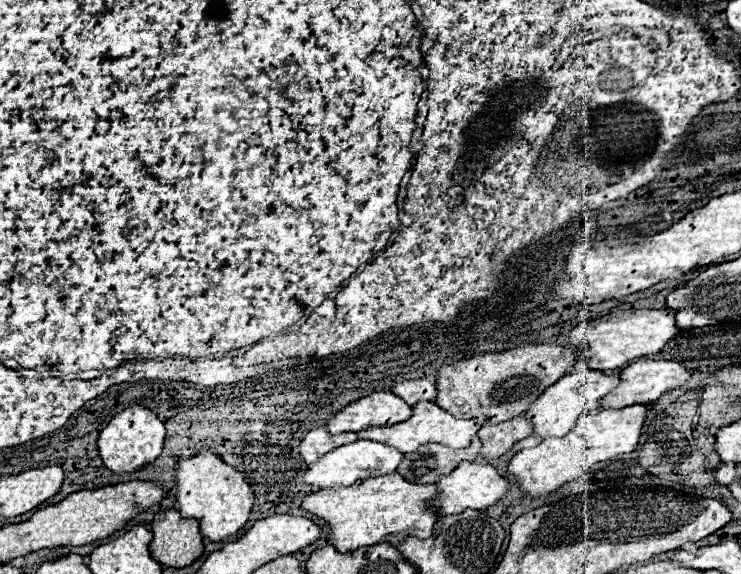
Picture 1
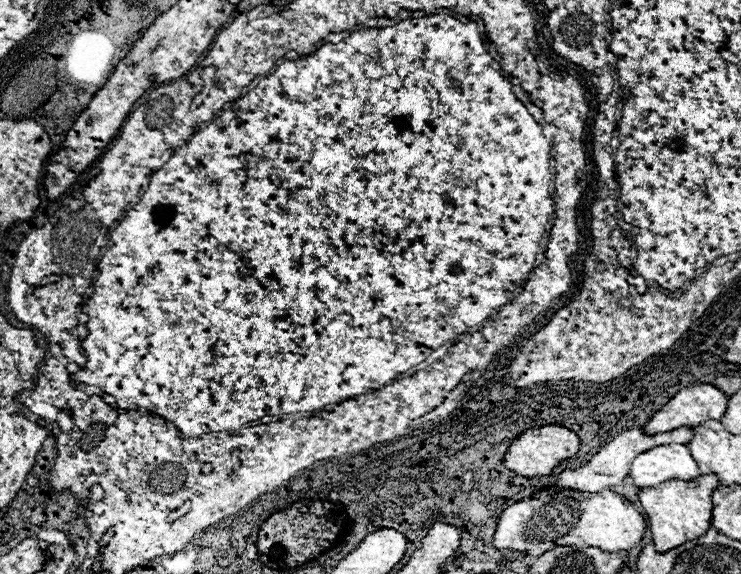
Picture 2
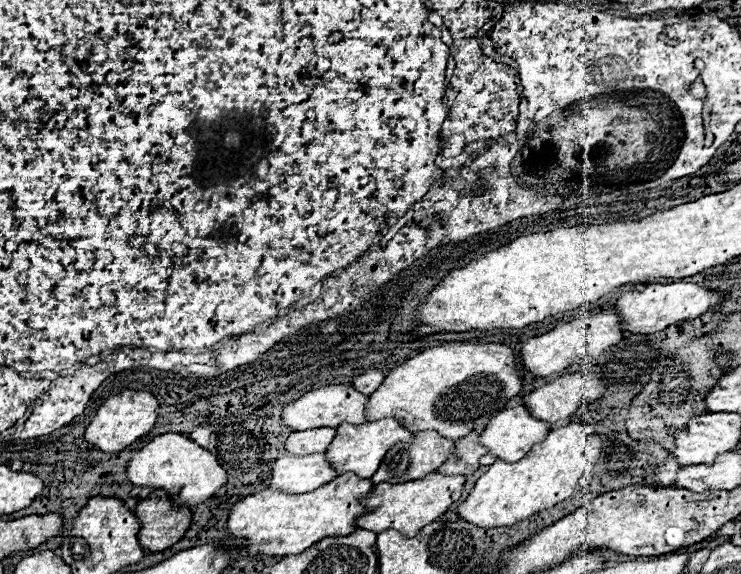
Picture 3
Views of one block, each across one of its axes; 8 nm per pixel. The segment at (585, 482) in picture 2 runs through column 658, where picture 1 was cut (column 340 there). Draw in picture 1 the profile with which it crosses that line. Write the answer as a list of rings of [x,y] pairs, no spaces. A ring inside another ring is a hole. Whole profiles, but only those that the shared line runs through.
[[[316,428],[310,430],[304,440],[300,442],[300,456],[304,462],[316,462],[320,454],[326,454],[328,450],[334,450],[336,446],[342,446],[344,442],[354,442],[356,434],[354,432],[344,432],[344,434],[330,434],[326,428]]]

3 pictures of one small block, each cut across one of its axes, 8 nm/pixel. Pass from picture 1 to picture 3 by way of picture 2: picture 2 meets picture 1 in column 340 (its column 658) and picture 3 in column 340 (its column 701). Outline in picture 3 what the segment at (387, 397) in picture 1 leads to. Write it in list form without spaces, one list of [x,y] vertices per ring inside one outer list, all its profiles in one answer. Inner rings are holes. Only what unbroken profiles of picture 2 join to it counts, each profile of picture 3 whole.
[[[346,384],[324,386],[318,390],[306,392],[300,400],[288,404],[282,414],[282,424],[290,426],[294,430],[310,430],[310,428],[322,428],[322,426],[338,428],[342,422],[364,424],[364,422],[368,422],[368,418],[366,418],[368,400],[370,400],[370,396],[358,392],[354,386],[346,386]]]

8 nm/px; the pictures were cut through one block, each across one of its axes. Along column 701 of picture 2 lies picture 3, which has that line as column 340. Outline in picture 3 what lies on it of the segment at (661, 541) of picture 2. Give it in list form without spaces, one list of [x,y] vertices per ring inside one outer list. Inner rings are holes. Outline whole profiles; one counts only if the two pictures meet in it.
[[[346,472],[338,476],[334,482],[328,482],[304,494],[286,494],[268,488],[264,492],[256,492],[244,498],[232,508],[226,532],[234,538],[246,540],[242,554],[302,554],[326,536],[346,536],[358,530],[356,520],[368,512],[360,500],[372,492],[372,486],[374,484],[370,478],[360,478],[354,472]]]

